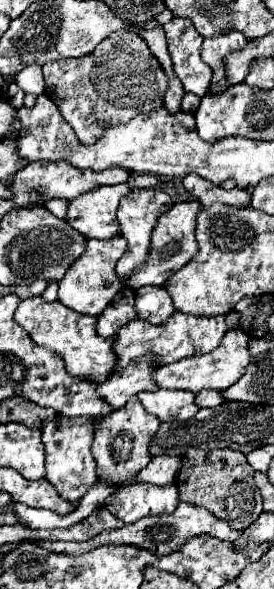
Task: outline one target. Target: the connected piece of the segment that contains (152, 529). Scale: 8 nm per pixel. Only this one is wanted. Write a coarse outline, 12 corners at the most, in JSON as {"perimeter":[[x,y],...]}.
{"perimeter":[[179,502],[87,542],[41,542],[83,554],[103,544],[133,544],[171,554],[197,534],[237,540],[241,530],[205,508]]}

